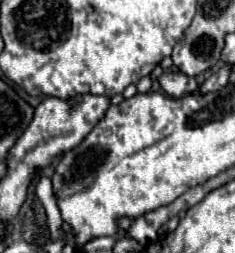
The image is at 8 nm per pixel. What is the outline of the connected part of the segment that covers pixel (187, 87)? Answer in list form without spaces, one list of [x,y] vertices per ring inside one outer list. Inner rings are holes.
[[[178,71],[176,73],[164,73],[160,77],[160,85],[164,87],[164,91],[170,97],[184,97],[184,95],[190,95],[198,89],[194,77],[188,77],[188,75],[178,73]]]

